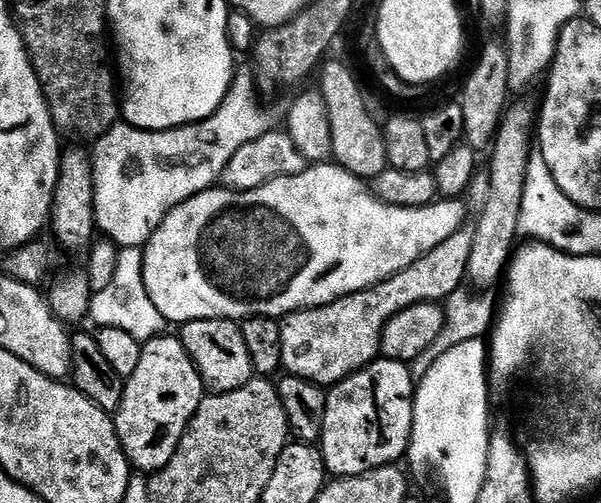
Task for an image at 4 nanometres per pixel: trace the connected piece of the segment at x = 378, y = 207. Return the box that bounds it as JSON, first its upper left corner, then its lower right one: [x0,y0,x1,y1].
[143,164,464,324]

